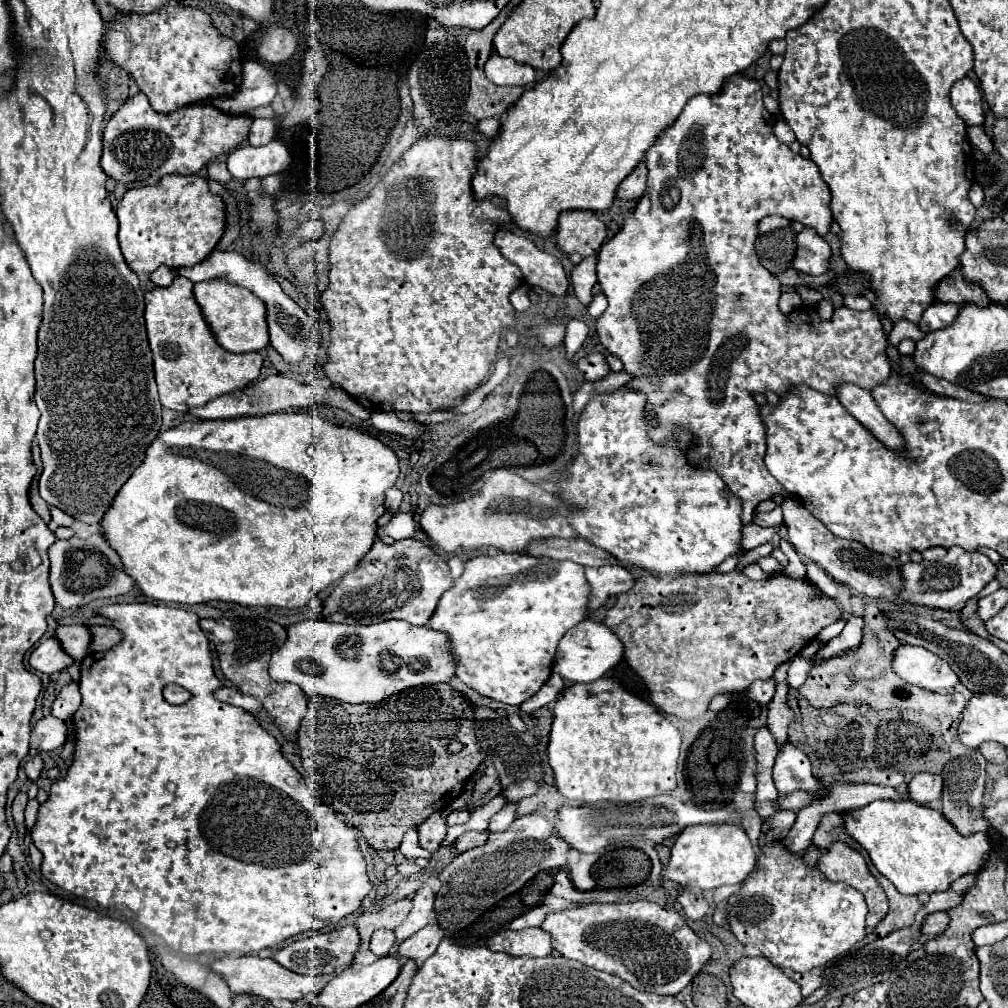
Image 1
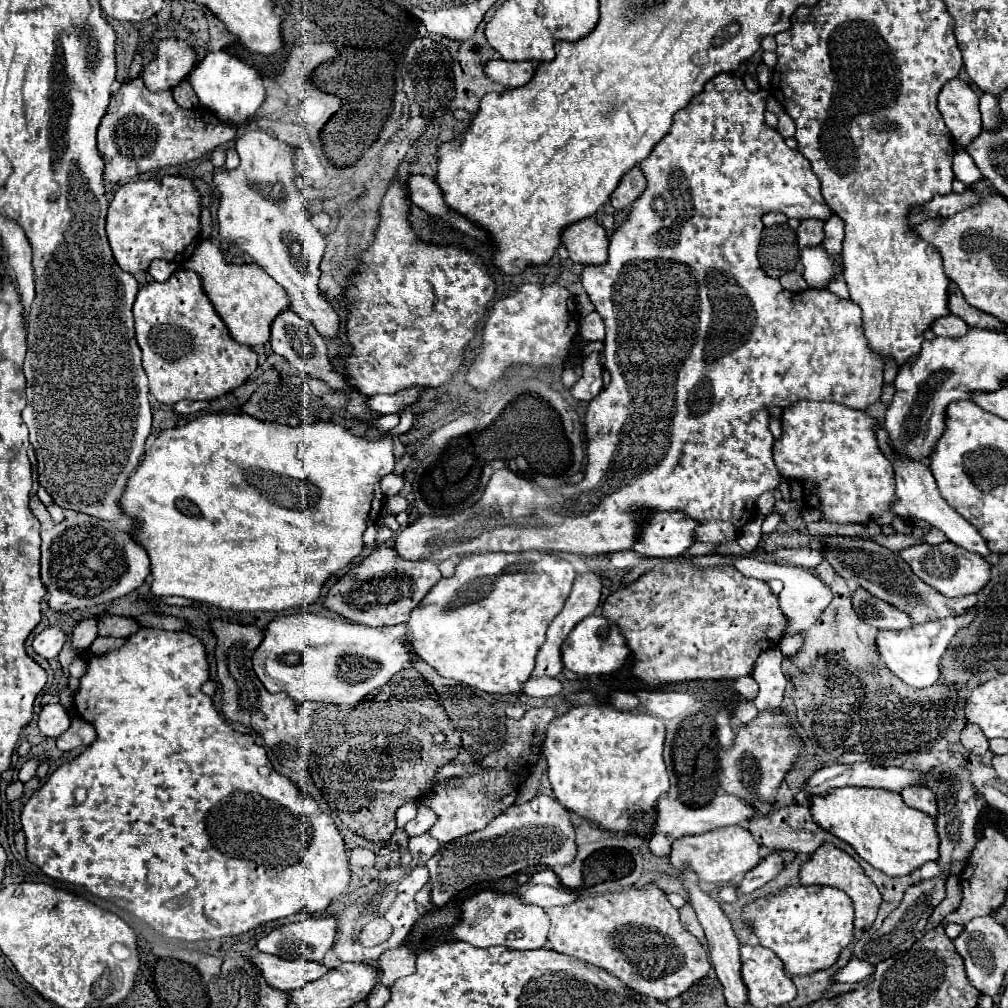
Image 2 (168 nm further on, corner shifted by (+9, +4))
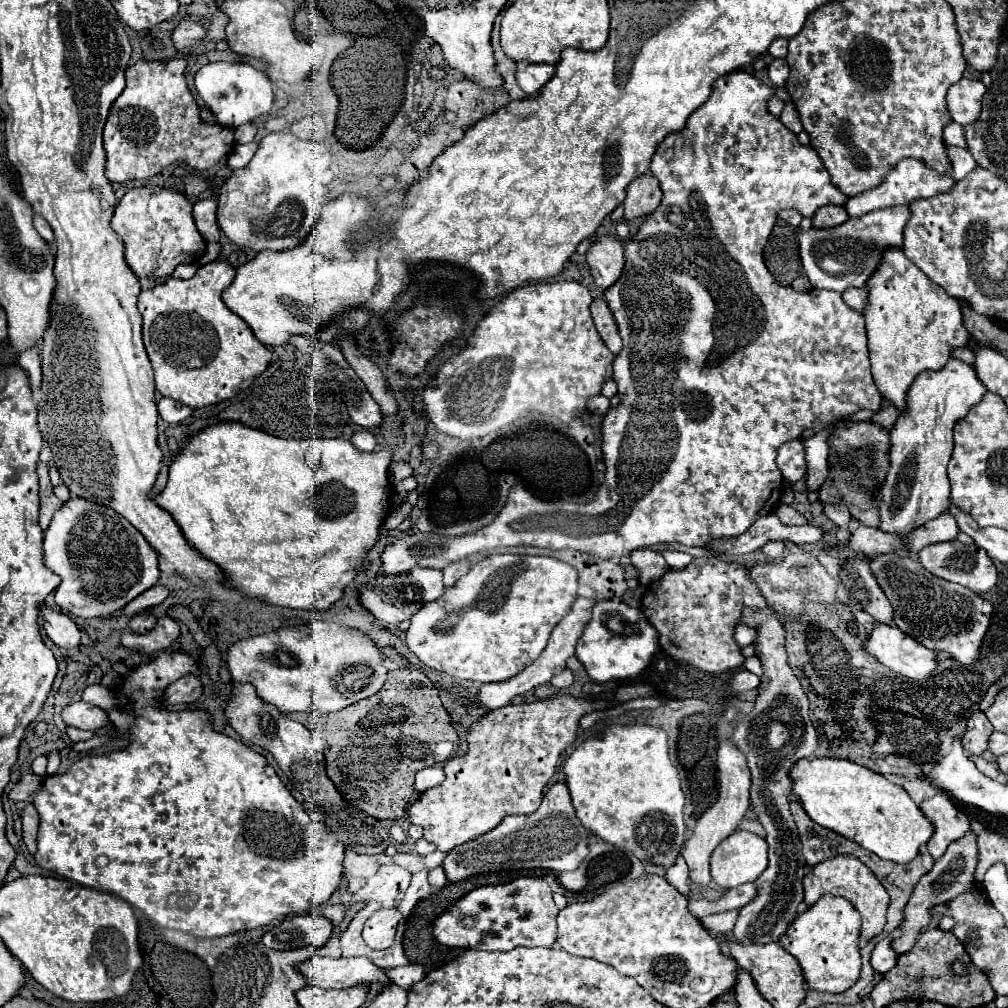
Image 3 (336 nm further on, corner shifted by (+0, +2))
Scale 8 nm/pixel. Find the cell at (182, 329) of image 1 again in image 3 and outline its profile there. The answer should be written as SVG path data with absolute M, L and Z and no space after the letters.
M216 260L198 268L190 280L170 276L138 296L143 343L154 368L156 390L162 396L190 408L204 408L234 398L266 370L272 352L220 298L234 276L236 270L228 262Z

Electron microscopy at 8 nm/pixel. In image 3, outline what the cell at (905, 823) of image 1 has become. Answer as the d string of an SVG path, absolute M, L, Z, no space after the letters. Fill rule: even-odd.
M828 756L802 758L790 768L788 778L804 812L816 824L858 842L884 860L908 864L932 836L932 824L924 818L908 792L862 764ZM810 768L816 770L810 772Z

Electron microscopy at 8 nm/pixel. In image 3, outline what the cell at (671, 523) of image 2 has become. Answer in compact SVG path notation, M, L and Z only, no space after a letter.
M666 550L666 552L662 552L662 554L664 554L664 558L666 558L666 562L668 562L668 566L670 566L672 570L682 570L684 566L688 566L688 562L692 562L692 556L688 556L688 554L684 554L684 552Z

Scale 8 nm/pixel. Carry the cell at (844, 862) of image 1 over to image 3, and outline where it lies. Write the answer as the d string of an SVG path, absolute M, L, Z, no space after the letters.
M836 856L832 860L824 860L812 868L810 874L804 878L804 904L812 906L822 896L842 896L854 904L854 908L862 916L862 930L860 938L870 940L878 936L886 924L886 908L888 908L888 892L880 884L880 880L854 856Z

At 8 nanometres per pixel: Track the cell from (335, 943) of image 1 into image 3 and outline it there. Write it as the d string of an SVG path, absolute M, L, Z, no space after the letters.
M320 914L288 918L262 936L262 944L274 950L294 950L302 946L324 946L332 934L332 922Z

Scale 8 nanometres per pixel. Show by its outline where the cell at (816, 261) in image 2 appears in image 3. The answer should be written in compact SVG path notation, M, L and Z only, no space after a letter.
M890 206L876 212L868 212L860 218L848 218L848 222L834 228L808 228L798 230L798 246L804 274L814 288L826 288L844 292L848 288L866 288L866 282L876 272L884 250L902 246L902 230L910 218L908 206Z

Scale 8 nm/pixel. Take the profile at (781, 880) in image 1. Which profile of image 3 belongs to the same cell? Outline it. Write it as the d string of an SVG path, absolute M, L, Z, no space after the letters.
M838 896L820 898L804 914L792 922L786 934L780 938L780 944L800 962L806 984L816 992L846 992L860 978L860 914L846 900Z

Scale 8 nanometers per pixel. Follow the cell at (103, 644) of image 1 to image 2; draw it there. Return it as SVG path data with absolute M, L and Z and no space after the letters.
M101 616L97 620L97 628L99 628L99 636L113 636L113 638L127 638L133 632L139 630L139 624L131 618L123 618L123 616Z

